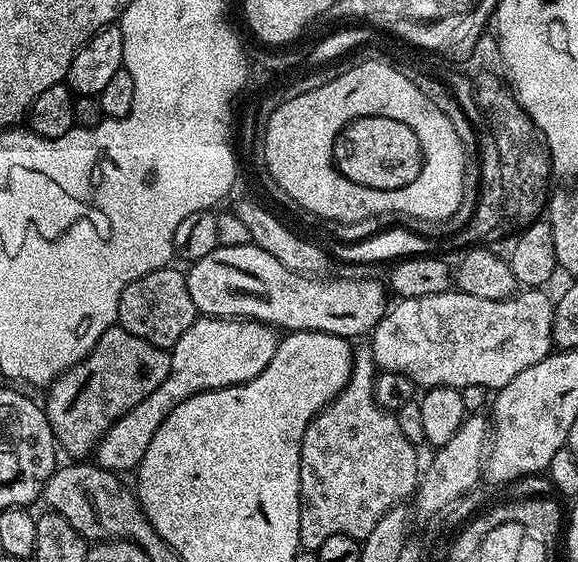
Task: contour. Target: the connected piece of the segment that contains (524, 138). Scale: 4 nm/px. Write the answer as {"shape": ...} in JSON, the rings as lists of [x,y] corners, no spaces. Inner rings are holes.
{"shape":[[[456,73],[452,81],[450,80],[452,96],[462,107],[466,119],[470,119],[480,150],[480,198],[476,204],[476,210],[464,230],[447,238],[446,241],[446,245],[452,249],[460,249],[459,251],[479,246],[481,243],[492,243],[488,241],[496,241],[507,233],[515,234],[532,224],[546,209],[545,202],[536,201],[532,193],[545,192],[544,194],[547,194],[548,184],[551,183],[552,177],[554,178],[552,156],[548,153],[548,144],[544,142],[540,128],[533,123],[528,112],[516,100],[516,94],[503,80],[501,81],[492,73],[484,73],[481,77],[463,77],[462,74]]]}

